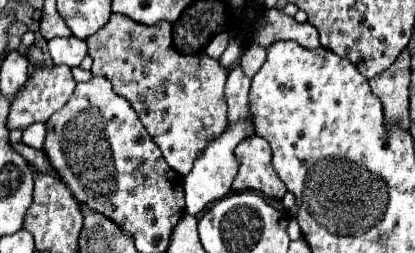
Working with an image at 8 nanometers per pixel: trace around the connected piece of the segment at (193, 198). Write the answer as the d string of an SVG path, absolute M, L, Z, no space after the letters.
M240 119L236 123L230 123L228 129L224 131L222 139L210 143L210 147L206 147L206 151L196 159L194 169L190 171L190 175L184 177L184 191L186 191L186 213L190 215L198 215L208 203L218 201L222 197L226 197L232 191L232 183L234 177L238 173L238 159L234 155L234 149L240 141L248 139L254 135L254 127L248 119Z

